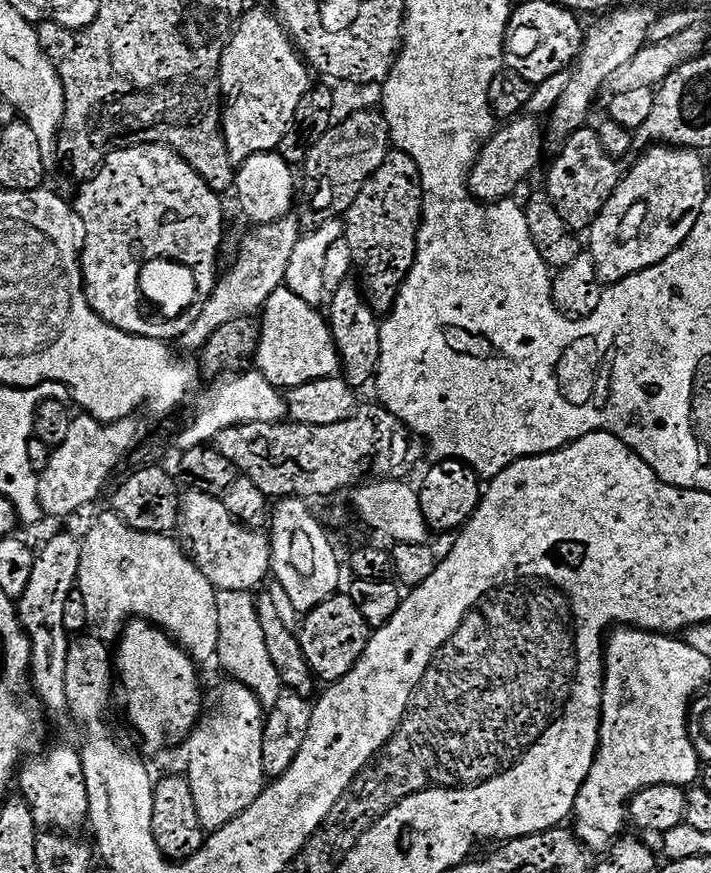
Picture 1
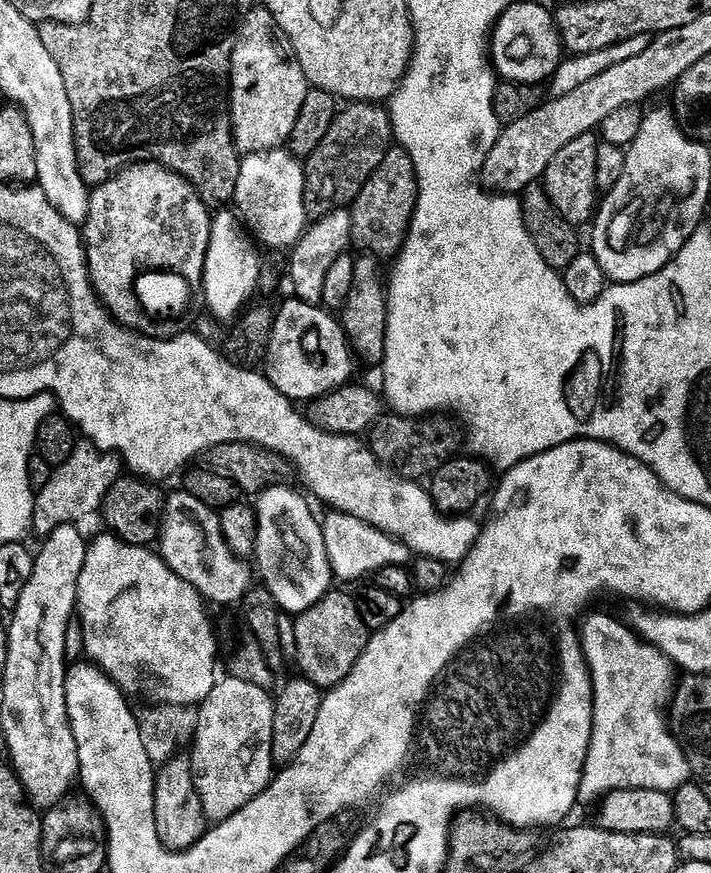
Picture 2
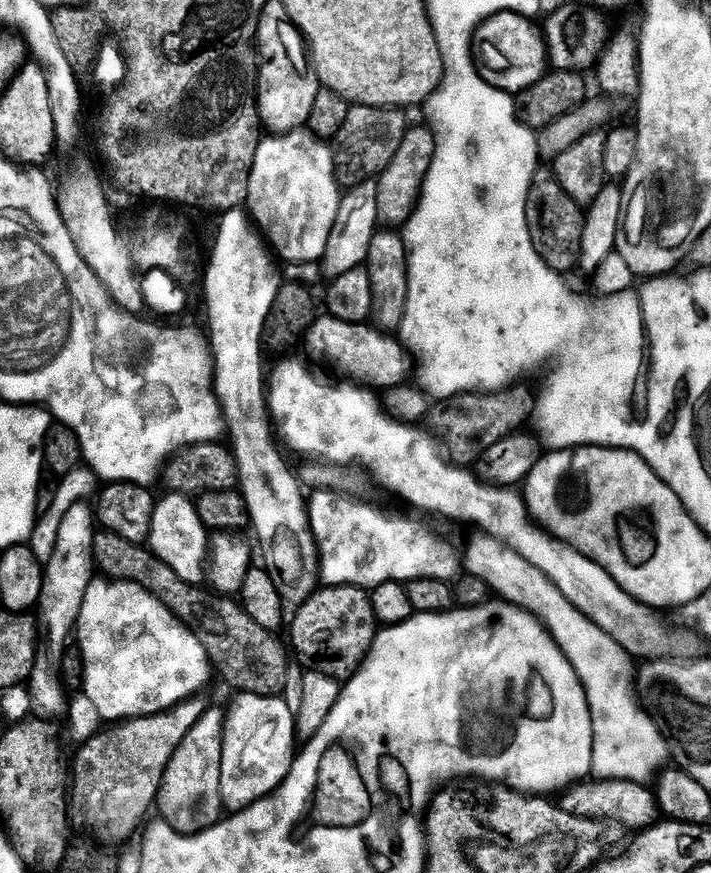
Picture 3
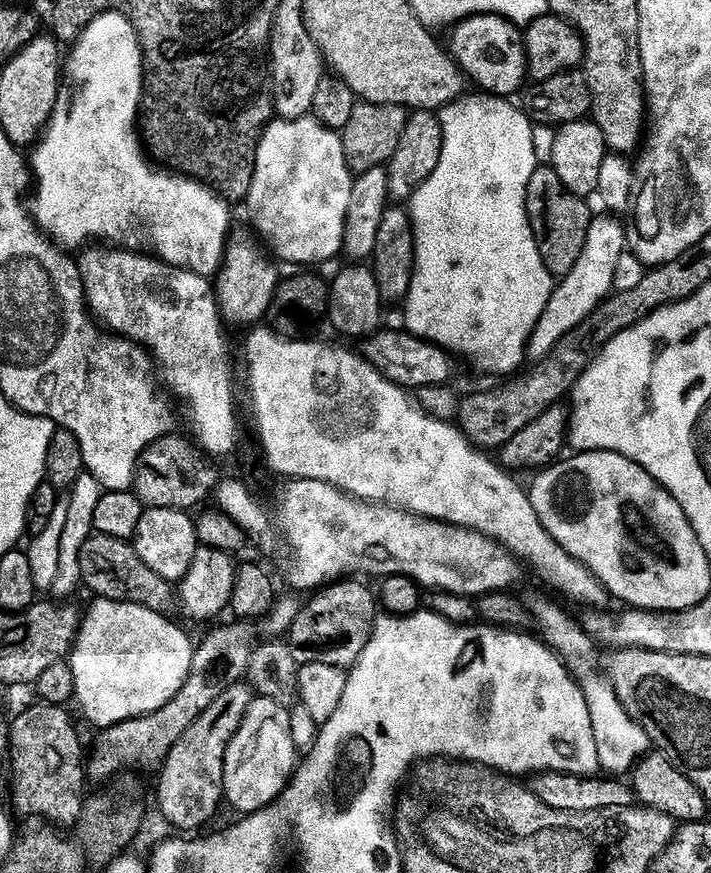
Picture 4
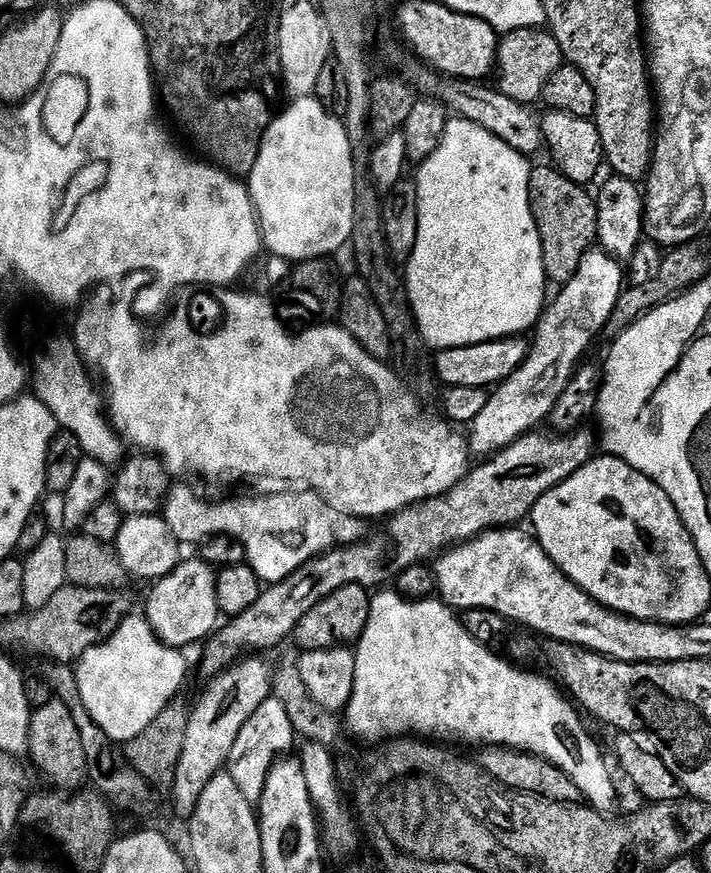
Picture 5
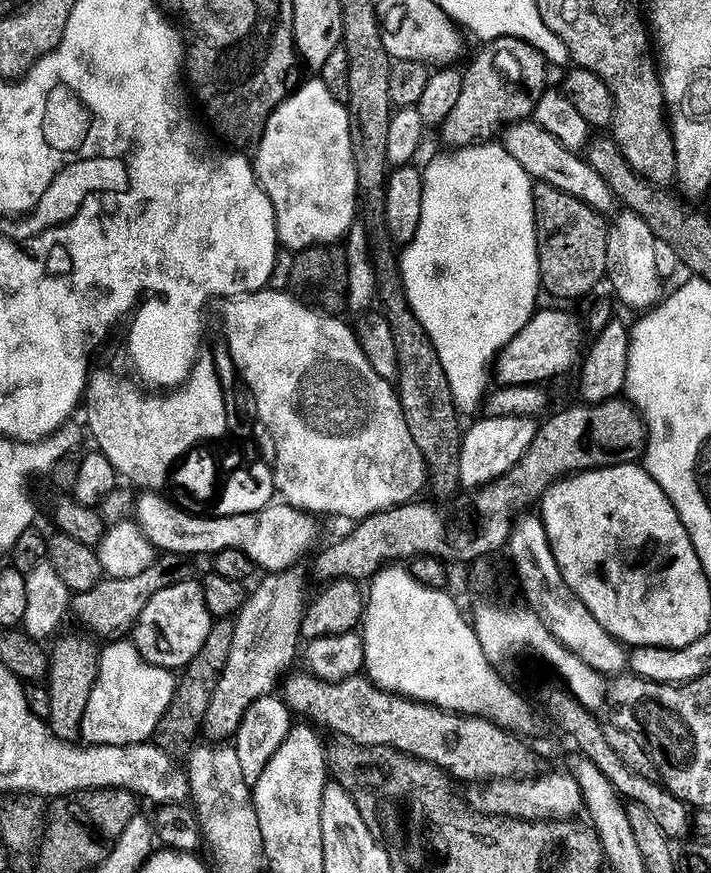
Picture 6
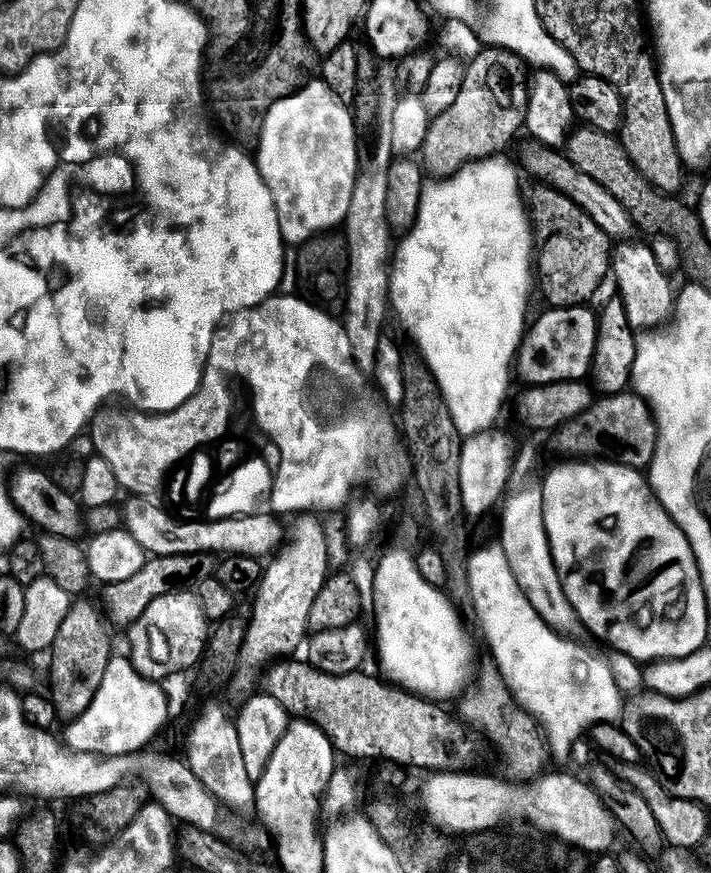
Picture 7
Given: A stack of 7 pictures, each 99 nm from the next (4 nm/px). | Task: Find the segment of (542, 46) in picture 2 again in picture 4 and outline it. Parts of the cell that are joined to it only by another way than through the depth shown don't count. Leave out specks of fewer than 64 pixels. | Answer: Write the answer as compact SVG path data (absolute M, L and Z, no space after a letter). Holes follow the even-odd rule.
M481 14L479 16L469 16L468 19L460 21L459 24L455 25L451 29L452 32L452 48L450 44L450 52L454 57L457 64L460 65L460 71L464 73L465 77L469 81L472 80L477 84L479 91L484 94L491 94L494 96L499 96L501 98L512 98L512 95L515 94L516 91L519 90L520 87L523 89L525 87L524 80L526 81L526 77L528 76L528 56L524 53L524 37L522 35L521 29L518 27L515 28L512 25L513 21L511 19L505 18L499 14Z

